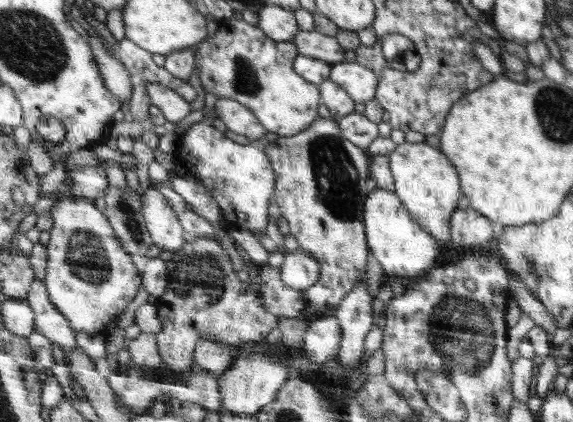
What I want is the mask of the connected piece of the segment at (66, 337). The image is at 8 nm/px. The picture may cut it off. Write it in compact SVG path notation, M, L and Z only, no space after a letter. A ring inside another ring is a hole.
M34 279L31 282L30 291L25 301L29 303L30 309L33 311L35 331L40 332L48 340L58 344L63 349L77 347L77 332L70 327L69 320L54 307L52 300L49 298L49 290L44 282Z

